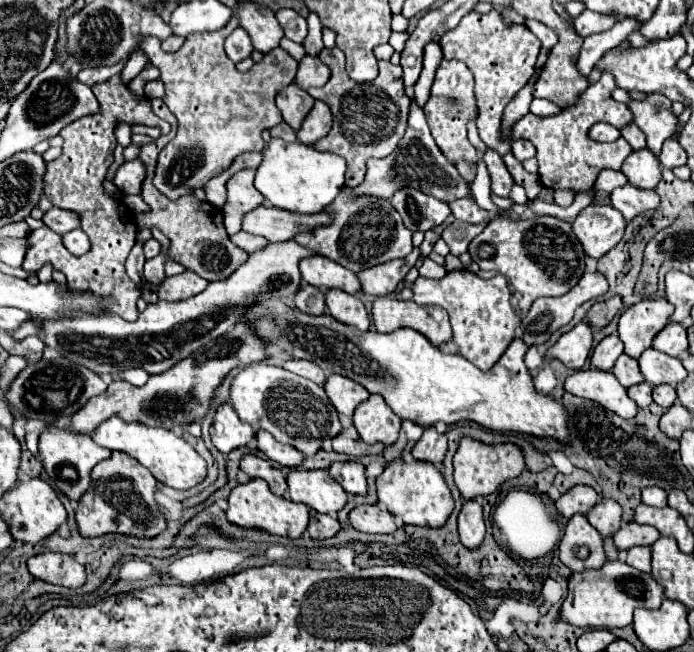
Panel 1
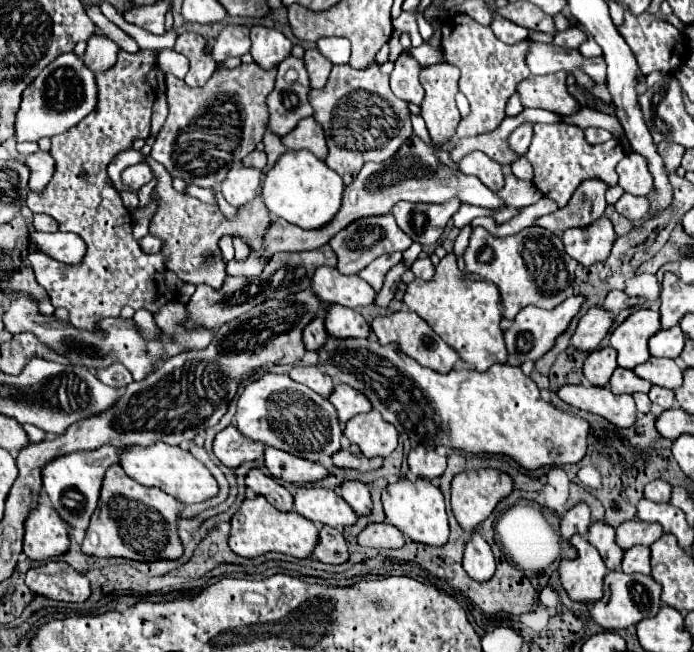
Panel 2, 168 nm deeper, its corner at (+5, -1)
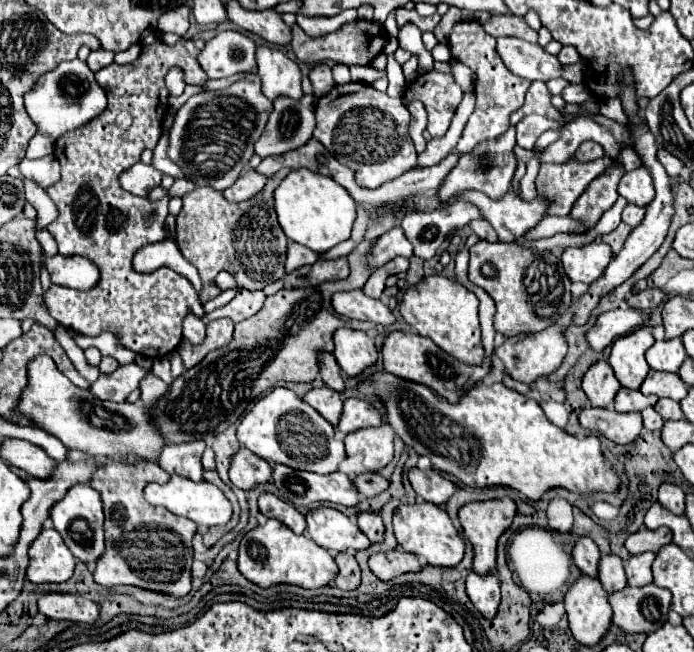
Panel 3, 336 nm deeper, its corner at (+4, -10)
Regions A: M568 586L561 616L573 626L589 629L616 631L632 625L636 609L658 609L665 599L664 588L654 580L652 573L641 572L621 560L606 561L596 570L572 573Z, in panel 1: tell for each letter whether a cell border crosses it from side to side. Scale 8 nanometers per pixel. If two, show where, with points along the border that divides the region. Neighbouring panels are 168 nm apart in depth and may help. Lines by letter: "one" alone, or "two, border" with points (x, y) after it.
A: one

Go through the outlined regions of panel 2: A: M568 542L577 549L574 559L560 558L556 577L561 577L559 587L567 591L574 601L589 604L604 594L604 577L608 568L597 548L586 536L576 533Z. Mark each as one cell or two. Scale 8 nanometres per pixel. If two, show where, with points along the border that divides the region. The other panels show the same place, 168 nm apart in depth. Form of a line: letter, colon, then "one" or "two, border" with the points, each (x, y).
A: one

